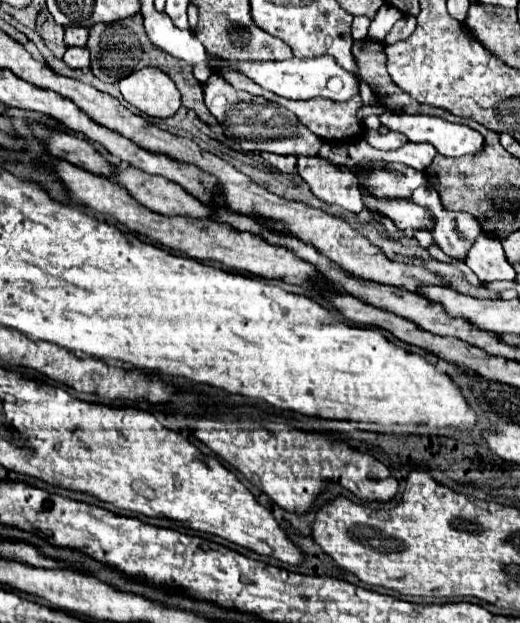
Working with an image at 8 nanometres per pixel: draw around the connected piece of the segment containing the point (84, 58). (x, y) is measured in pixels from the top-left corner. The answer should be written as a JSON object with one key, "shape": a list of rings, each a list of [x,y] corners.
{"shape":[[[66,46],[64,62],[66,62],[70,68],[84,68],[84,66],[90,66],[88,50],[86,50],[86,48],[78,48],[78,46]]]}

